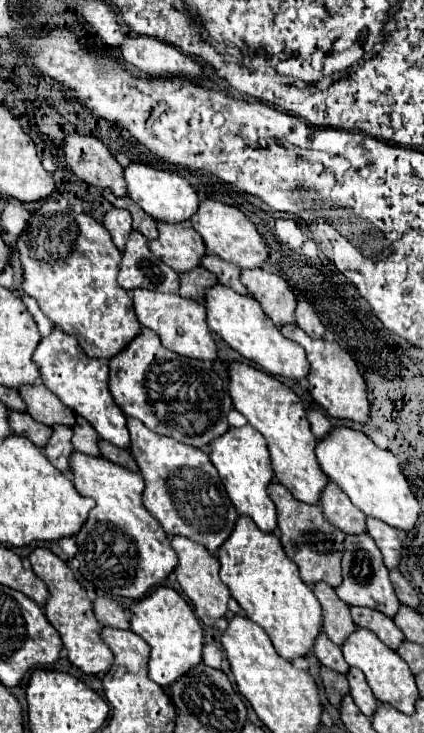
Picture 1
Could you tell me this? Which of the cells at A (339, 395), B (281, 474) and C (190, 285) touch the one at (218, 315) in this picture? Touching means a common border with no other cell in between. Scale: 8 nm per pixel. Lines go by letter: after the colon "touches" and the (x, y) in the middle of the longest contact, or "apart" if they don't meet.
A: touches (298, 345)
B: touches (268, 372)
C: touches (205, 290)

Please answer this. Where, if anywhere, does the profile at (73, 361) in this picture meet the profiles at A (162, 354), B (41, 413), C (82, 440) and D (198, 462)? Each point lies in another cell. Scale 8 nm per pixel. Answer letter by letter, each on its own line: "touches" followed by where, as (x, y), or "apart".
A: touches (111, 393)
B: touches (57, 397)
C: touches (90, 424)
D: touches (128, 432)

